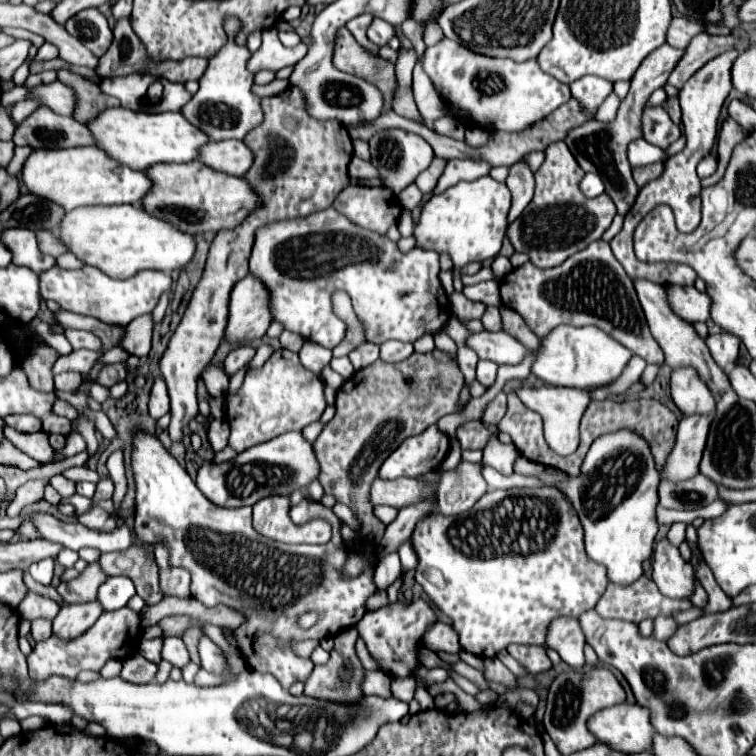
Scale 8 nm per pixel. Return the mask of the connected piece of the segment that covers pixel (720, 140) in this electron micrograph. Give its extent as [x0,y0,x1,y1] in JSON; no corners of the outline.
[701,119,749,187]

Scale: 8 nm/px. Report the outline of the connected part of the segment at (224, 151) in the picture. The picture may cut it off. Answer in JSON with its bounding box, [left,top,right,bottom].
[199,139,255,177]

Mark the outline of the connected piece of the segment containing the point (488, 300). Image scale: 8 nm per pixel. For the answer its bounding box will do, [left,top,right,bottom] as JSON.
[463,281,501,305]

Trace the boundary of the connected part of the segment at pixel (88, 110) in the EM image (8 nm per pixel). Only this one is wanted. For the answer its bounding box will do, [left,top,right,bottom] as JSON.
[57,69,119,123]

